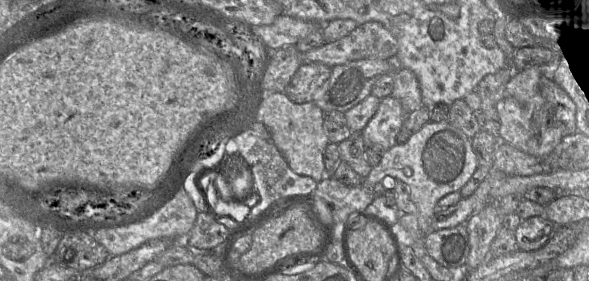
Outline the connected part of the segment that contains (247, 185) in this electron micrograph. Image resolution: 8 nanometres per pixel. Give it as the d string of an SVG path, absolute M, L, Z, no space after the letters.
M240 153L227 154L215 165L230 188L231 206L238 207L235 201L244 201L253 192L253 176L248 164Z

